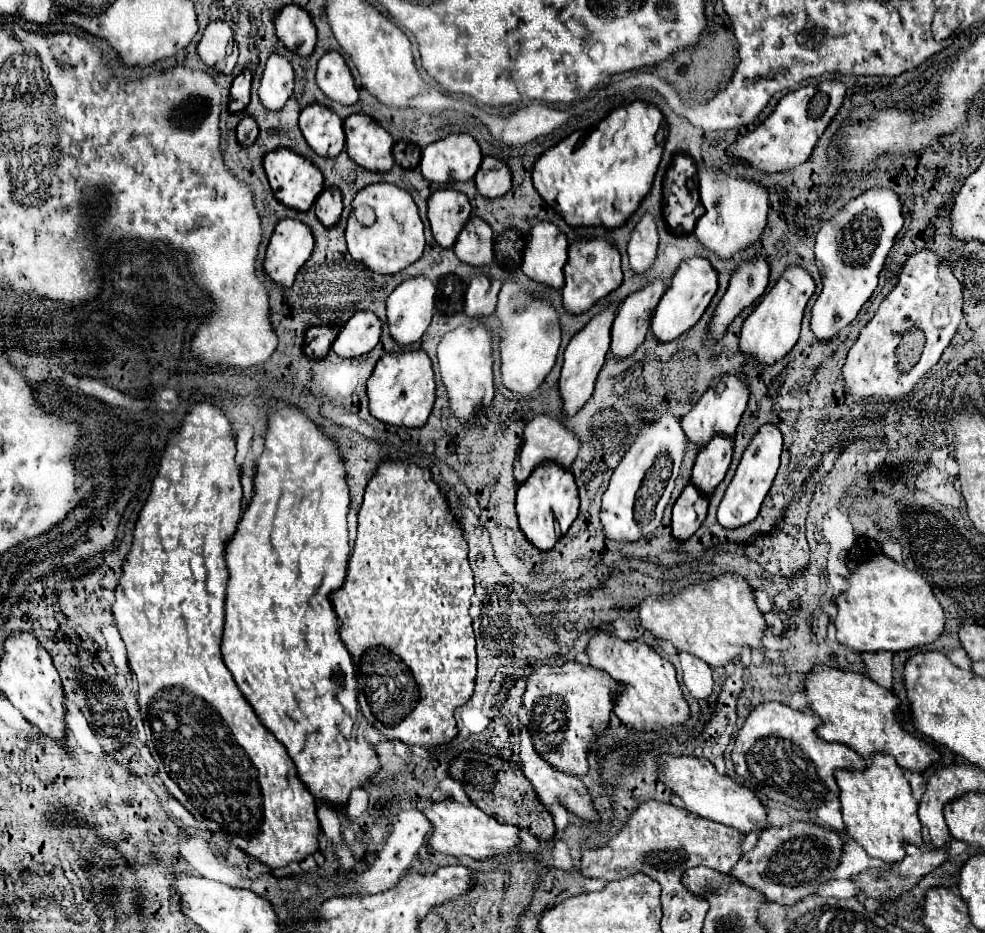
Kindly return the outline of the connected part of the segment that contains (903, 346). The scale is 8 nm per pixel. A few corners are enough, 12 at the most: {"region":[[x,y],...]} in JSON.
{"region":[[927,248],[903,264],[847,354],[853,398],[899,400],[961,320]]}

